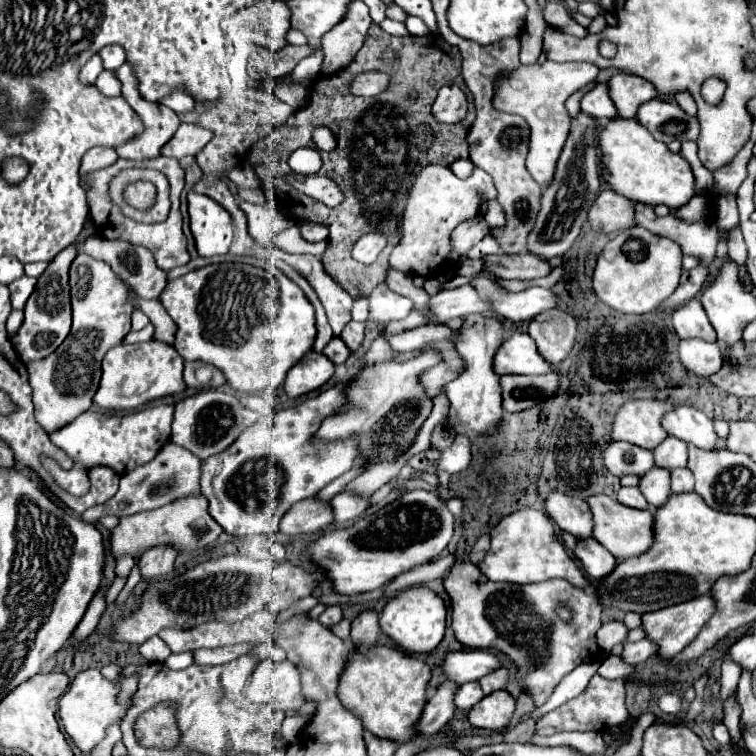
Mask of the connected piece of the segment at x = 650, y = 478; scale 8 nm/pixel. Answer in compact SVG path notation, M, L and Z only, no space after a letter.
M652 467L650 471L646 471L640 477L640 491L642 495L648 499L650 507L656 509L660 505L666 503L666 499L670 497L670 471L662 469L662 467Z

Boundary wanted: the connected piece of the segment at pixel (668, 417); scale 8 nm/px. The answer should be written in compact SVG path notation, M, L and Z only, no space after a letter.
M676 405L664 413L662 427L668 435L674 435L700 449L714 449L718 435L712 429L712 419L690 405Z

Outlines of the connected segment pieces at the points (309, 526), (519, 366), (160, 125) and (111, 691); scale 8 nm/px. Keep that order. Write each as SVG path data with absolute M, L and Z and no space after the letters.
M304 499L294 503L280 521L280 531L290 537L298 535L312 535L318 531L324 531L328 525L332 525L332 513L330 505L324 505L318 499Z
M526 333L508 335L494 355L492 369L496 375L538 375L552 371L542 357L538 357L534 339Z
M124 63L124 65L116 71L116 77L118 77L120 83L122 83L122 97L124 97L126 103L138 113L138 117L140 117L140 121L142 121L142 125L144 125L144 131L142 131L140 135L132 137L130 141L118 145L118 147L116 147L116 153L118 153L120 157L126 157L126 159L148 159L148 157L160 155L160 147L176 133L176 129L178 129L178 125L180 125L178 115L176 115L172 109L164 107L162 103L152 103L152 101L146 101L146 99L140 97L138 89L136 89L136 81L134 81L134 71L132 71L132 67L130 67L128 63Z
M86 669L74 677L70 689L62 695L60 719L64 723L66 733L70 735L74 745L82 751L82 755L88 755L96 747L96 743L100 743L106 737L106 727L120 723L124 719L124 715L128 713L128 709L132 707L134 697L130 697L130 703L120 703L118 691L120 691L120 687L114 685L112 681L104 679L100 669Z

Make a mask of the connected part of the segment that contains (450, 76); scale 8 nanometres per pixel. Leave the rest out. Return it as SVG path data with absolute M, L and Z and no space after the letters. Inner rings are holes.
M372 23L368 29L368 37L358 51L356 59L342 71L334 75L318 77L312 83L310 99L304 109L290 115L284 129L278 129L280 133L280 147L276 151L276 159L270 163L270 149L264 155L262 167L270 169L274 179L280 179L280 175L290 173L288 159L290 153L294 153L300 147L308 147L312 143L310 133L316 125L328 127L336 135L336 149L330 153L320 151L322 167L316 175L332 179L342 195L344 201L330 209L324 203L310 199L302 193L298 193L292 185L282 183L282 191L286 199L290 201L290 209L294 211L292 217L304 217L310 221L318 221L328 227L330 239L328 249L324 251L322 265L328 271L328 275L340 283L352 297L364 293L372 293L372 289L384 281L386 267L388 267L388 249L392 249L398 239L400 231L396 235L394 225L402 219L402 209L406 205L406 197L410 191L410 185L414 183L414 177L418 171L430 163L446 163L450 165L456 159L468 157L468 145L466 135L474 121L474 105L468 93L468 115L464 121L456 125L446 125L434 119L430 113L432 103L436 99L436 93L444 85L460 85L464 91L466 83L460 73L460 49L448 45L440 35L428 33L424 37L394 37L380 29L380 25ZM386 47L392 47L398 53L398 59L390 65L382 65L380 55ZM372 69L386 69L390 75L388 89L382 91L378 97L356 97L350 87L356 75ZM408 91L418 91L416 99L408 99ZM368 231L382 231L388 237L388 245L372 265L362 265L352 259L350 251L354 241L368 233Z

